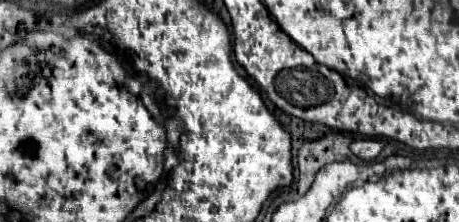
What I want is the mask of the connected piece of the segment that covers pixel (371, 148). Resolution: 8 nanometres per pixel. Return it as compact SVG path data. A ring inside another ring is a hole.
M353 140L351 142L351 152L357 156L357 158L361 158L361 160L375 160L377 158L377 154L383 150L383 142L381 140Z

